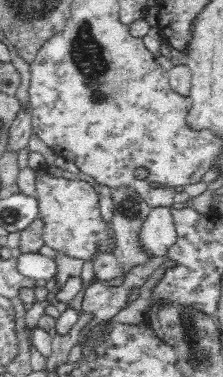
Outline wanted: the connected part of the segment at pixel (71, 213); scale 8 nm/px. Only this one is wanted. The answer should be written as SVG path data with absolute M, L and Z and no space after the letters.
M44 168L36 169L36 174L36 198L39 199L39 218L45 223L42 234L45 246L52 248L58 255L84 260L87 265L93 264L100 254L115 254L117 237L114 227L108 224L100 214L100 196L96 188L84 180L71 181L63 177L51 176Z

